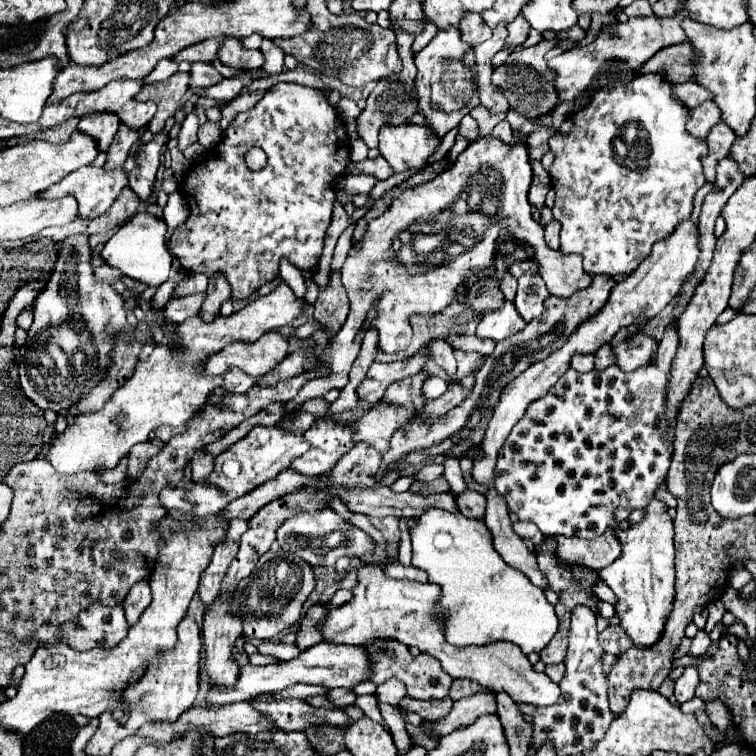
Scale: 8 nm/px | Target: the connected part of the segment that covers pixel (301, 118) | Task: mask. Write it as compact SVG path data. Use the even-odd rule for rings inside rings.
M281 82L273 86L255 108L237 114L225 130L223 140L207 150L205 160L185 174L183 184L179 184L179 194L189 204L189 216L169 238L169 250L187 272L201 272L207 278L221 274L229 282L231 298L235 300L249 300L265 282L277 278L281 258L287 258L299 270L313 270L321 258L335 204L335 188L331 186L345 174L347 166L349 140L327 96L315 88ZM255 146L267 154L267 166L251 172L245 154Z

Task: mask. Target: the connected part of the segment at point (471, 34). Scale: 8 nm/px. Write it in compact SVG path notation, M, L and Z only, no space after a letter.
M467 12L467 16L463 16L463 20L459 22L459 32L461 32L461 40L471 46L477 46L491 36L491 28L483 22L479 14L473 12Z

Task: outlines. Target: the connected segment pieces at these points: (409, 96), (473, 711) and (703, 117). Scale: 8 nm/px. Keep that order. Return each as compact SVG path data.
M403 60L403 70L399 74L381 78L375 86L375 90L369 94L367 98L367 108L361 112L361 116L357 118L357 132L359 138L365 140L365 144L369 148L375 148L379 144L377 134L379 128L383 124L405 124L409 122L409 116L413 116L417 112L417 94L415 94L415 74L417 68L413 64L413 60Z
M473 694L469 698L457 700L451 708L451 712L437 722L423 722L423 730L429 736L435 738L443 738L447 734L451 734L453 730L465 728L469 724L473 724L479 716L485 714L493 714L497 710L497 702L495 702L495 694Z
M707 100L703 104L699 104L699 108L691 108L691 120L687 122L687 132L691 132L691 136L699 136L705 138L711 130L711 126L715 126L719 122L719 108Z

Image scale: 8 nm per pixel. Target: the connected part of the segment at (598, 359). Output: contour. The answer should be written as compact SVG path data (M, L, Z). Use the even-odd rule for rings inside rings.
M603 344L603 348L599 348L599 352L595 352L595 370L603 370L611 364L615 364L615 356L611 352L611 346Z

